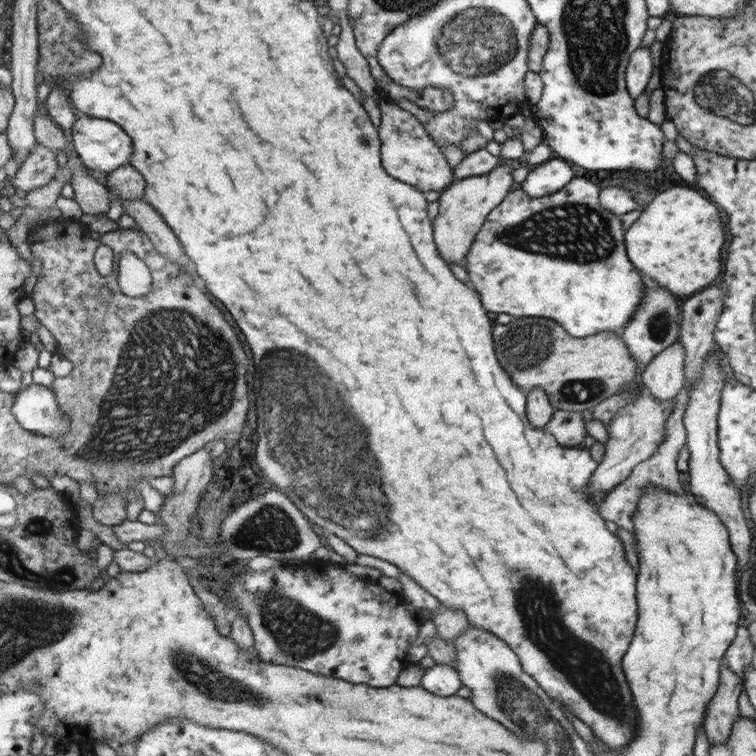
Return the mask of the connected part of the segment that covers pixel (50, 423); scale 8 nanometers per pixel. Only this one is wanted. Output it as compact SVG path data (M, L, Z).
M31 383L16 393L12 412L28 431L51 438L64 437L70 431L70 418L60 409L55 391Z

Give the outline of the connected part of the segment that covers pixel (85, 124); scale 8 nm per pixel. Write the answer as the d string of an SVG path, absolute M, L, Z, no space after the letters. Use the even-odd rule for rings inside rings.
M81 115L72 128L76 158L88 169L111 172L129 165L135 152L133 139L123 130L123 127L109 119Z

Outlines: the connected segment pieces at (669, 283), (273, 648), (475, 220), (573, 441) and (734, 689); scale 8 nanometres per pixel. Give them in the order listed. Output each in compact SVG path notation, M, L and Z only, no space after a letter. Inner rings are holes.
M675 186L659 192L651 204L647 204L647 212L641 212L627 230L631 264L657 284L663 284L663 288L669 288L673 295L681 297L699 292L717 278L721 272L723 242L721 216L715 204L689 187Z
M247 566L244 573L237 574L232 572L229 581L231 585L228 592L230 591L230 596L235 599L233 601L233 608L237 608L235 611L232 609L233 614L239 611L246 614L254 632L258 657L262 661L278 664L279 666L301 668L314 674L329 676L335 679L341 678L341 680L347 680L351 684L367 684L367 686L373 686L373 688L385 688L395 685L395 678L399 676L401 668L407 666L407 660L403 660L403 658L405 658L405 653L409 646L411 646L411 643L416 640L416 634L418 633L417 624L413 620L413 615L407 614L407 610L401 606L399 598L391 596L389 591L385 592L381 586L377 586L377 582L371 584L371 582L367 582L367 578L355 576L348 573L344 568L335 568L334 566L327 568L327 571L321 572L315 572L309 569L291 571L285 568L255 572Z
M497 165L488 174L457 179L451 187L439 193L436 201L439 203L438 213L433 218L435 220L435 244L439 244L439 252L443 252L447 260L459 266L465 266L465 256L475 234L485 222L487 214L497 207L505 198L505 194L511 190L511 184L513 184L511 168L507 165Z
M559 409L554 411L543 426L561 447L575 447L583 441L583 420L579 412Z
M723 662L721 683L717 692L705 706L703 728L708 732L711 744L724 743L729 736L731 725L739 719L737 696L742 690L742 680L737 678Z

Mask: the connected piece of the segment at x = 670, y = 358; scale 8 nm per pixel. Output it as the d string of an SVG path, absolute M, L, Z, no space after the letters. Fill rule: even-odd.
M677 340L654 356L642 372L641 387L660 401L673 399L685 383L685 356Z

